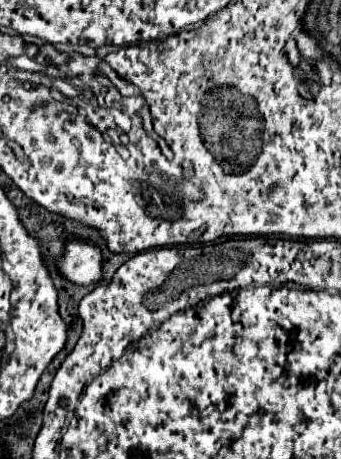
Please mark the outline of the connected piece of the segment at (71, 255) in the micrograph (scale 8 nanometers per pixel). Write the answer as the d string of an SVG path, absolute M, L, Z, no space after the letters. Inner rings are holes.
M72 239L66 245L64 257L58 263L66 279L76 285L90 285L102 277L102 255L100 249L84 239Z

